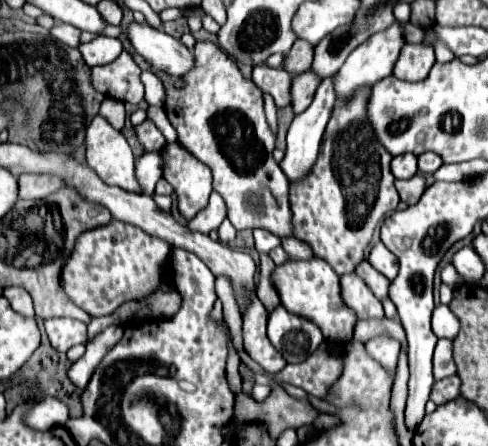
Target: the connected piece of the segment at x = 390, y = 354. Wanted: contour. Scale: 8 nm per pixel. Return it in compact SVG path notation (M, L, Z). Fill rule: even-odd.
M378 335L370 341L366 341L366 351L372 359L376 359L382 367L394 371L398 353L400 353L400 343L388 335Z

